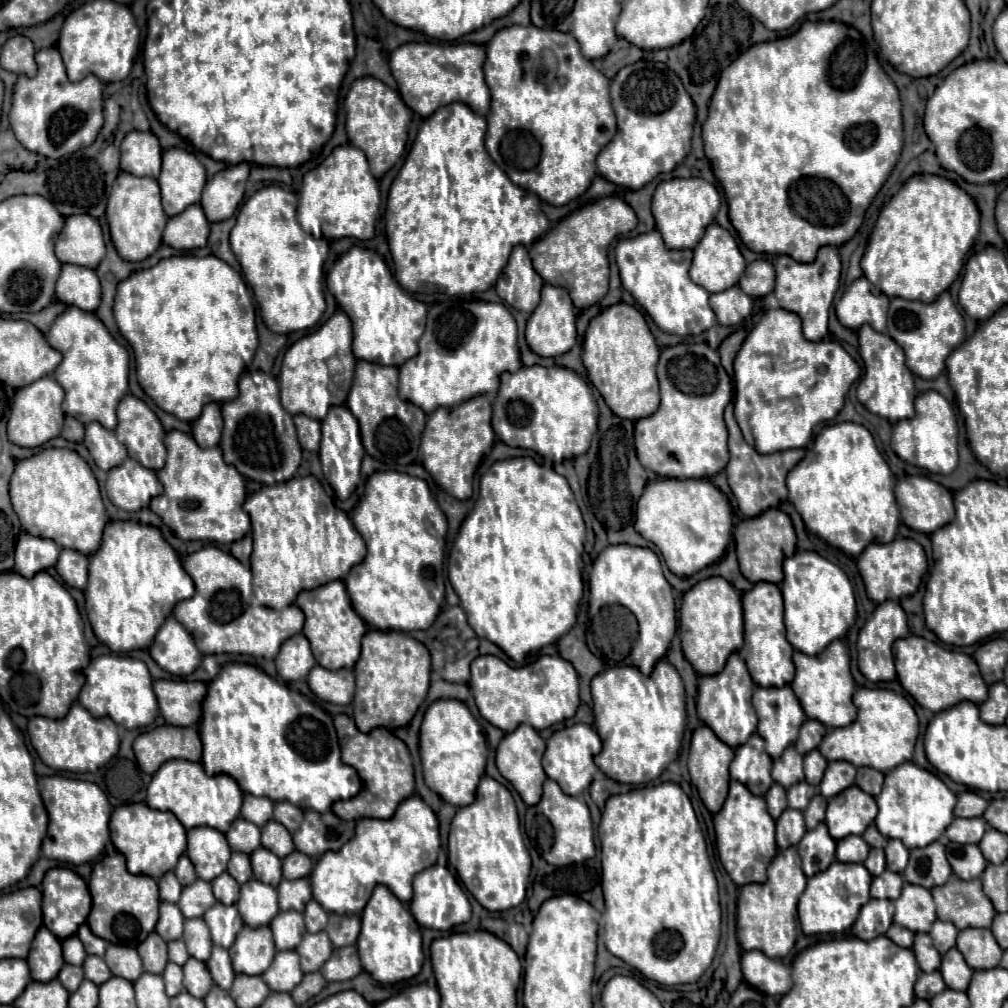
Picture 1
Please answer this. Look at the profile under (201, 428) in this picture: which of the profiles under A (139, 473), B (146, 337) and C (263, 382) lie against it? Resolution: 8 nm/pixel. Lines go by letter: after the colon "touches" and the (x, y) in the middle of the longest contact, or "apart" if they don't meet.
A: apart
B: touches (203, 407)
C: touches (222, 424)

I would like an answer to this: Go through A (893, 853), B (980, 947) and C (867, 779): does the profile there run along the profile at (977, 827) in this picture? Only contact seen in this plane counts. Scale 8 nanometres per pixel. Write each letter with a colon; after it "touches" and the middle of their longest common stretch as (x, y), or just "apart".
A: apart
B: apart
C: apart

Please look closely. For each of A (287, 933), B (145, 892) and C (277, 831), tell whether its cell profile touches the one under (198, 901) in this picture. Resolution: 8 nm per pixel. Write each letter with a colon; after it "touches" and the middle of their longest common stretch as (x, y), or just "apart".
A: apart
B: apart
C: apart

